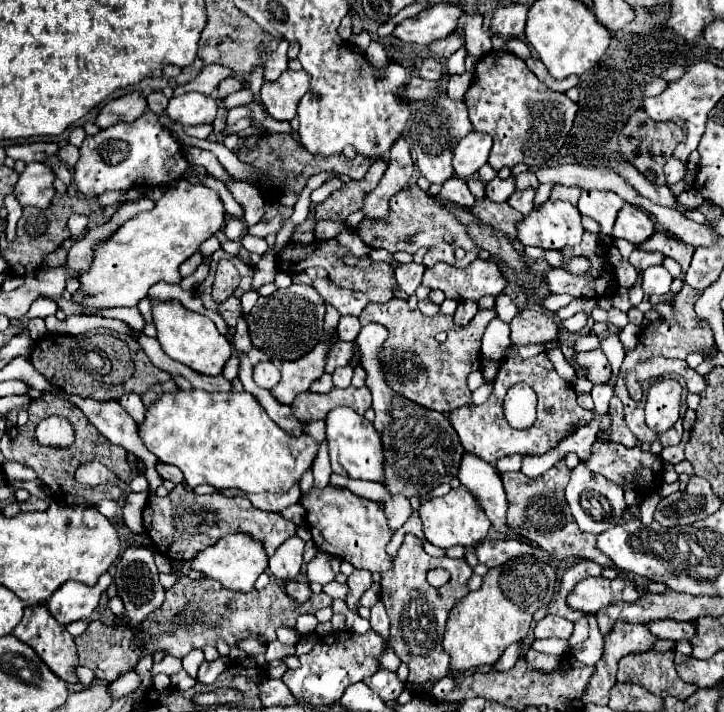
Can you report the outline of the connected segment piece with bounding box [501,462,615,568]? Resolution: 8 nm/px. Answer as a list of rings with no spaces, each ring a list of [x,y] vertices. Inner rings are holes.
[[[559,462],[557,466],[553,466],[551,470],[547,470],[545,474],[537,476],[537,478],[529,478],[523,472],[507,472],[501,474],[503,478],[503,488],[509,500],[509,512],[507,512],[507,522],[517,528],[521,532],[521,536],[527,542],[537,544],[539,548],[543,548],[545,552],[557,556],[557,558],[589,558],[595,560],[597,564],[601,564],[603,568],[615,568],[611,564],[611,560],[607,560],[607,556],[603,556],[603,552],[599,552],[595,548],[595,534],[585,534],[579,530],[577,522],[571,516],[571,510],[565,502],[565,486],[569,482],[569,468]]]

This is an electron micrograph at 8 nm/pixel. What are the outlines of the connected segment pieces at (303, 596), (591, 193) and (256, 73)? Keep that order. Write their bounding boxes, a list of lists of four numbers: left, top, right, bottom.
[[285,580,313,602],[579,190,625,234],[248,66,264,104]]

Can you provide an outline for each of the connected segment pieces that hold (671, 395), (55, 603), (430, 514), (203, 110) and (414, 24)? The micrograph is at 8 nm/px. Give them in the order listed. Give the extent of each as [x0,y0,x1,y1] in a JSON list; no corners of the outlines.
[[645,380,681,434],[47,572,112,624],[419,486,491,548],[167,92,217,126],[393,2,465,44]]

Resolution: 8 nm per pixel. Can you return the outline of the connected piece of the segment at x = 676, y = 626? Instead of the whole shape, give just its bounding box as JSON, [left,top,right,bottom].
[647,620,697,640]

